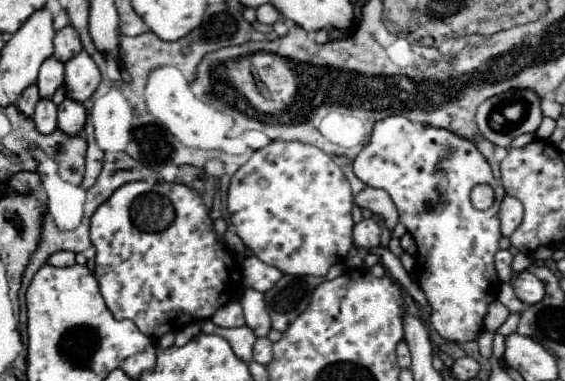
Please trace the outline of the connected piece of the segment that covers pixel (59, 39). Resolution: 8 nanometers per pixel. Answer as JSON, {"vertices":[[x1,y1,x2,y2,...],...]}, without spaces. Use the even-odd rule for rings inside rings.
{"vertices":[[67,25,67,27,63,27,63,29,59,29,55,33,53,45,55,45,53,57,63,61,63,63,69,61,73,55,77,55,77,51,83,49,81,47,81,37,79,37,79,33,71,25]]}

